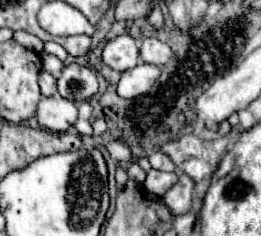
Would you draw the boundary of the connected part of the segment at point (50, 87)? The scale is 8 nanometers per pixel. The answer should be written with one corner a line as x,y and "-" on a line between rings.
40,71
40,89
42,89
42,95
46,97
56,93
56,79
46,71

